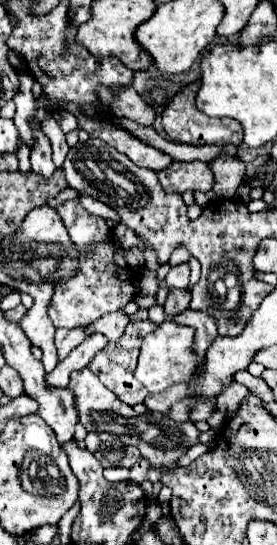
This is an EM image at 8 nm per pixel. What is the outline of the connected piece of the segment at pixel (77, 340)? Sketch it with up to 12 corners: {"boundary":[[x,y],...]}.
{"boundary":[[86,326],[56,330],[58,358],[82,344],[92,334]]}

